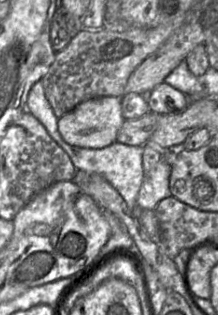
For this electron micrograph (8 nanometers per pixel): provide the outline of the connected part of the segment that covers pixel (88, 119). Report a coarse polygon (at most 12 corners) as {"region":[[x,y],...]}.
{"region":[[121,98],[79,103],[58,118],[66,143],[100,149],[116,142]]}

